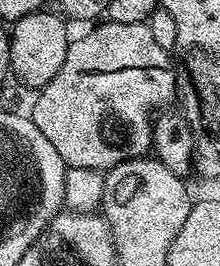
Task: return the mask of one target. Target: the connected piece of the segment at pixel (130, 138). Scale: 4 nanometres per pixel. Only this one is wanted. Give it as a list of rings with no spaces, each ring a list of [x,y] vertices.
[[[110,21],[100,22],[92,29],[88,35],[83,35],[80,39],[72,38],[67,45],[65,53],[65,65],[61,65],[61,69],[57,69],[57,77],[53,77],[53,81],[49,81],[45,86],[38,88],[35,104],[29,110],[29,117],[37,125],[37,129],[41,129],[41,133],[45,135],[49,145],[53,145],[53,149],[57,149],[57,153],[61,153],[64,163],[68,167],[85,167],[87,169],[97,169],[106,172],[117,164],[123,163],[126,159],[138,159],[146,156],[152,150],[151,143],[151,123],[149,115],[147,119],[147,103],[163,103],[159,105],[167,105],[167,103],[176,98],[177,95],[177,71],[173,66],[172,56],[165,50],[161,49],[161,45],[157,45],[157,40],[153,38],[153,33],[149,33],[146,22],[135,24],[119,24]]]

